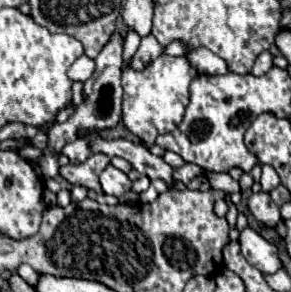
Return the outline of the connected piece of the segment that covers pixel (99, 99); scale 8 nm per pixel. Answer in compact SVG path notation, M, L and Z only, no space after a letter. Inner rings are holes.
M114 33L110 37L110 41L104 45L104 49L96 57L94 75L84 83L84 101L82 101L82 105L76 107L76 113L66 123L58 123L58 125L50 127L50 131L48 131L48 137L50 137L48 149L40 157L40 163L34 161L34 165L38 165L38 173L42 173L42 179L50 179L50 177L58 175L60 167L58 167L58 163L54 159L54 153L60 153L66 143L70 143L72 139L78 137L78 133L106 131L106 129L112 129L120 121L120 105L122 105L120 73L122 73L122 65L124 65L122 51L124 51L124 37Z

